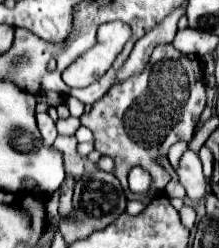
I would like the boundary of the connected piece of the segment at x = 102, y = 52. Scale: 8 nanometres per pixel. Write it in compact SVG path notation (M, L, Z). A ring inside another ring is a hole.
M125 22L103 24L97 30L95 46L65 68L65 84L71 88L81 88L95 82L109 68L109 64L113 64L113 56L123 50L131 36L131 28Z

